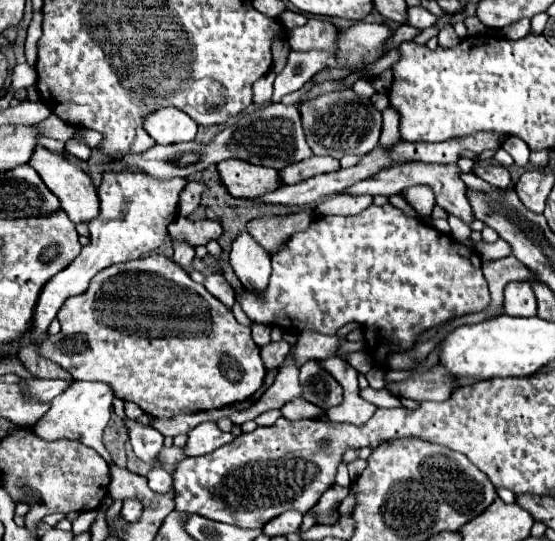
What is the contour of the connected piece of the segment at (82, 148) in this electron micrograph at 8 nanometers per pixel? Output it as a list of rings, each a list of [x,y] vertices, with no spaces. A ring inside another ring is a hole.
[[[71,137],[67,143],[65,143],[65,151],[69,151],[69,153],[73,153],[75,157],[79,157],[79,159],[89,159],[89,155],[91,155],[91,149],[89,149],[89,145],[83,141],[83,137]]]

